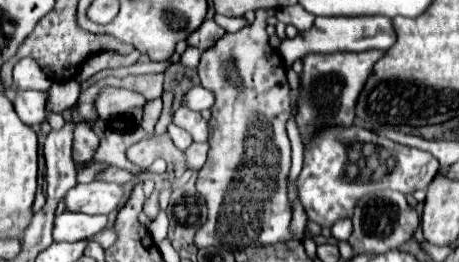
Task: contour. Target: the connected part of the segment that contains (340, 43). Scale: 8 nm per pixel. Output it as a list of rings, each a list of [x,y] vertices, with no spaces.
[[[315,17],[309,31],[297,33],[295,39],[285,39],[278,47],[286,67],[291,67],[295,59],[307,53],[333,53],[333,51],[367,51],[381,49],[387,51],[395,41],[395,31],[391,19],[387,17]]]

